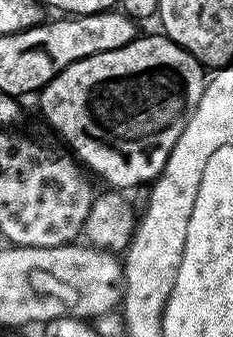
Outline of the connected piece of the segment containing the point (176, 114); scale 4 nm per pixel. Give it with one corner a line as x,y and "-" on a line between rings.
143,34
120,49
112,49
104,53
96,53
92,57
84,57
80,61
68,65
47,87
42,88
40,92
40,98
42,98
42,115
50,122
51,129
60,138
66,139
67,145
78,154
79,160
77,159
77,162
79,164
87,163
87,165
82,165
89,168
95,176
98,174
100,178
107,179
110,182
107,184
114,189
126,189
126,186
134,187
137,183
146,183
145,185
153,184
154,180
158,178
159,173
164,169
164,165
172,153
172,145
176,145
176,141
180,141
180,133
184,133
188,121
194,116
194,110
200,105
200,97
204,93
208,82
207,72
204,70
202,64
196,61
196,57
192,57
192,53
188,53
183,47
173,43
171,39
166,38
165,34
157,34

